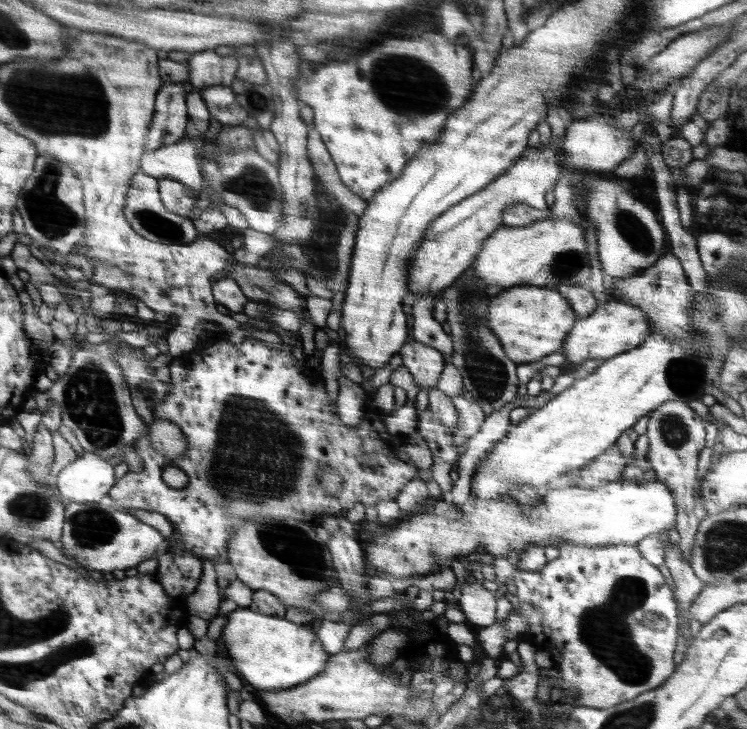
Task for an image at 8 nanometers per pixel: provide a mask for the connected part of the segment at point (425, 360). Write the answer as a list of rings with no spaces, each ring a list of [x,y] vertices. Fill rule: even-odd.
[[[411,338],[399,354],[402,357],[402,365],[412,374],[419,388],[431,390],[437,387],[445,367],[445,359],[440,352]]]

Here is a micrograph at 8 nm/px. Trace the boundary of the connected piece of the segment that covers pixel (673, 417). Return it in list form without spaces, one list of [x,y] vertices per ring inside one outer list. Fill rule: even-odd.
[[[684,399],[662,403],[657,410],[651,411],[648,426],[646,426],[646,435],[649,439],[648,461],[650,461],[657,478],[665,481],[676,497],[677,524],[675,529],[680,536],[678,548],[682,552],[682,558],[686,561],[690,560],[694,538],[701,523],[701,517],[694,516],[694,508],[696,508],[694,482],[698,480],[696,464],[698,464],[700,448],[704,448],[704,436],[706,436],[704,420],[688,406],[688,403]]]

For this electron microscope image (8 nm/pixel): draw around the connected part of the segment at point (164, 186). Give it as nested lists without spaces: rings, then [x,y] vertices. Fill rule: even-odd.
[[[158,178],[158,190],[166,210],[192,218],[190,212],[196,207],[196,200],[200,194],[174,178]]]

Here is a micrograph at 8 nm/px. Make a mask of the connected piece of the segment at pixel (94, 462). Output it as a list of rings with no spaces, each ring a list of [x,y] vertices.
[[[84,452],[55,479],[62,496],[71,502],[97,503],[113,488],[114,468],[106,459],[95,456],[94,452]]]

